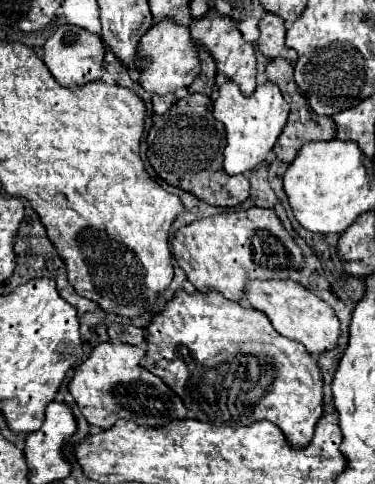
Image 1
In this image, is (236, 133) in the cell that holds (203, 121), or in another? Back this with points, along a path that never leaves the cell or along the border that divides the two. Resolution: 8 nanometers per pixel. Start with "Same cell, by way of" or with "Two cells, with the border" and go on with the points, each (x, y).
Two cells, with the border (213, 107), (213, 115), (217, 121), (224, 125), (226, 133), (223, 169), (230, 176), (247, 175)

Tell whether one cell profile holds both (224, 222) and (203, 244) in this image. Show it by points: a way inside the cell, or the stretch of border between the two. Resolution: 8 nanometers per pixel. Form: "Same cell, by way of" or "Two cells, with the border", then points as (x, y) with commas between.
Same cell, by way of (205, 246)

